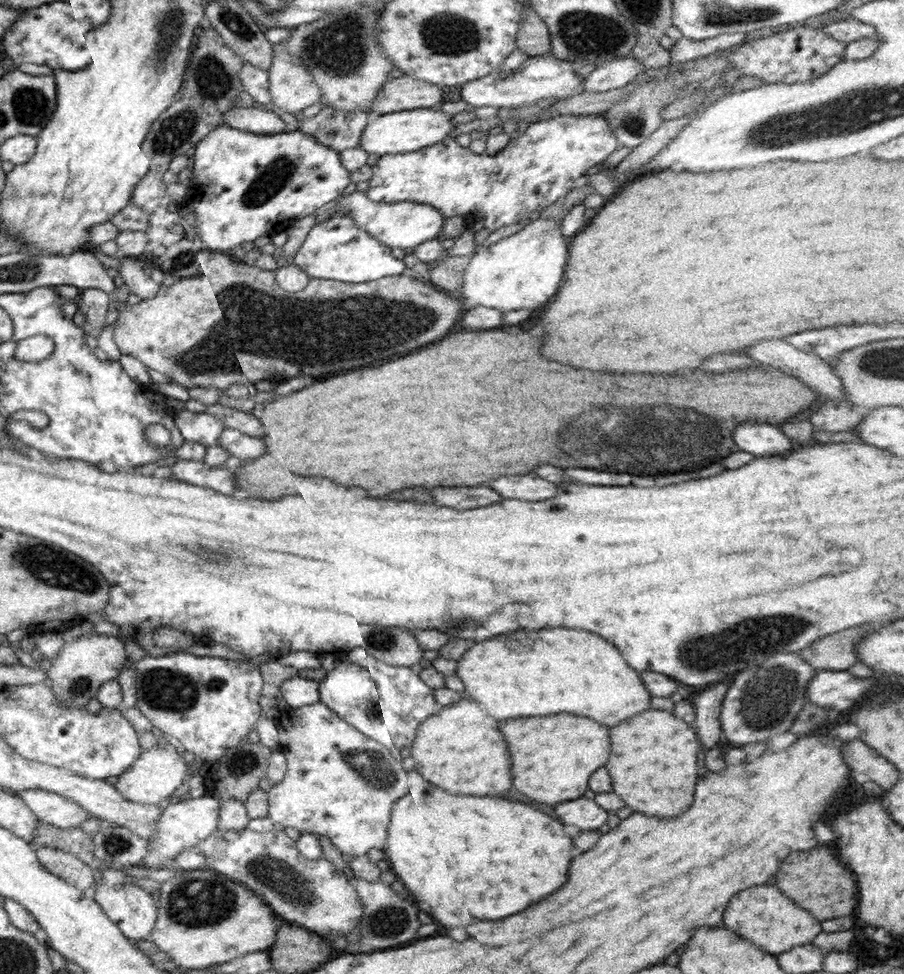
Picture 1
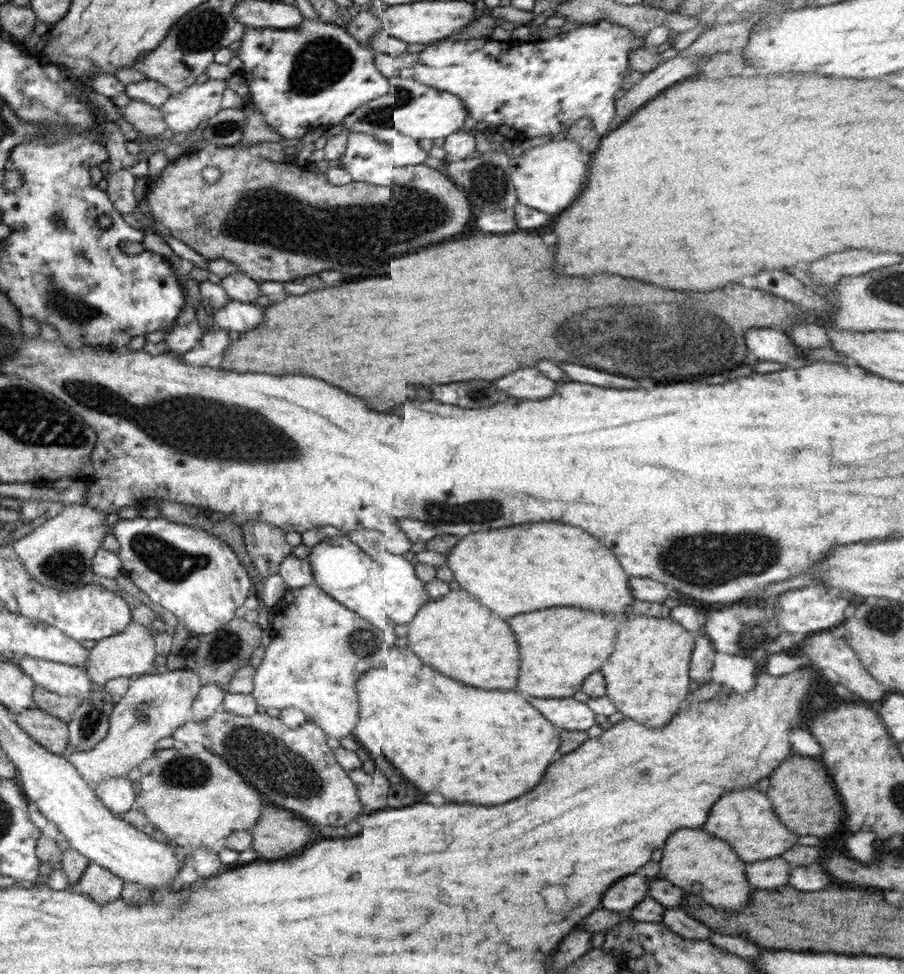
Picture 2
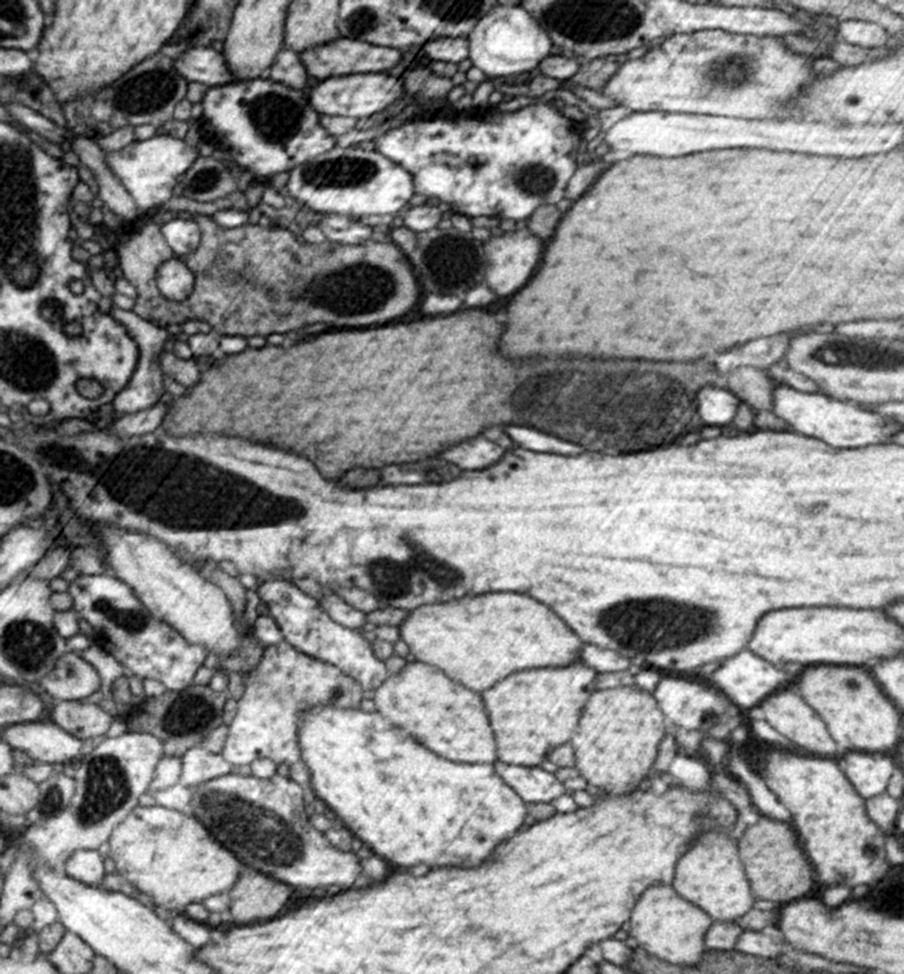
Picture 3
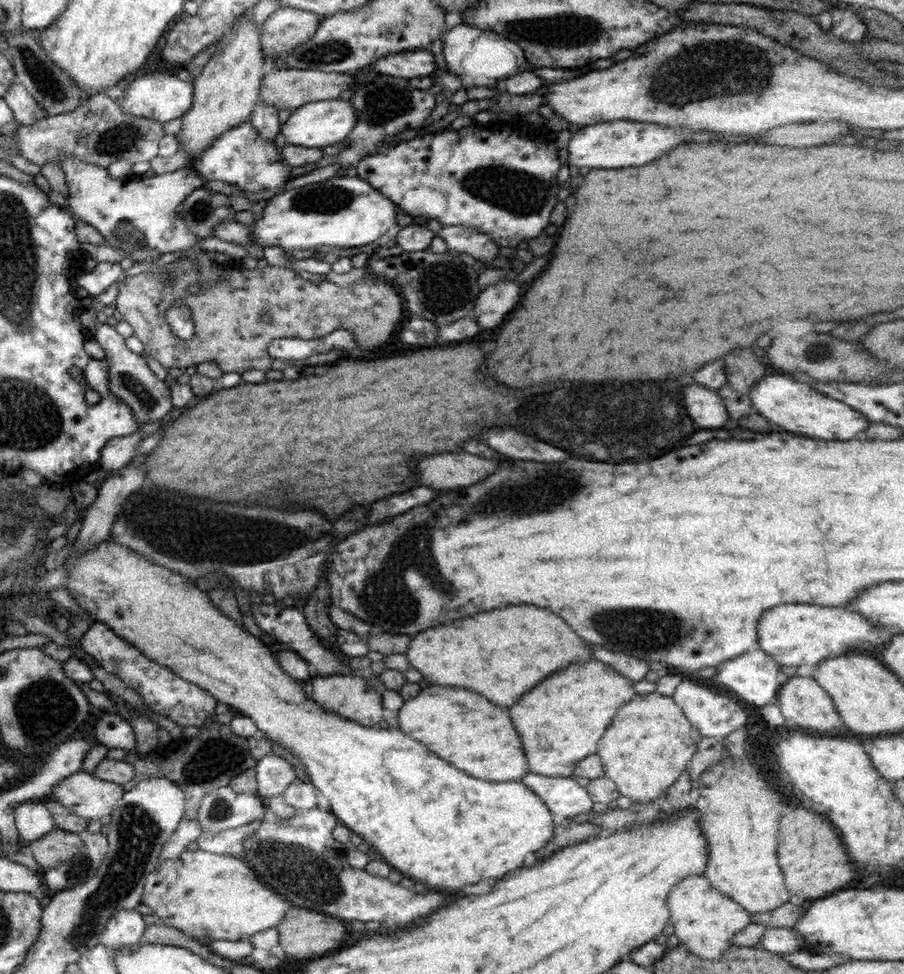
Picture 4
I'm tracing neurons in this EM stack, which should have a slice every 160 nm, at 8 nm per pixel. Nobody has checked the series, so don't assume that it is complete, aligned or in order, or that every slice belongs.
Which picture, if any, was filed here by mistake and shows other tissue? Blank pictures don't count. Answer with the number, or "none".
none

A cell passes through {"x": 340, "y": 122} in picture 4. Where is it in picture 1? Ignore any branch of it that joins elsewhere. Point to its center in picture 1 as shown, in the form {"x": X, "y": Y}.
{"x": 400, "y": 132}

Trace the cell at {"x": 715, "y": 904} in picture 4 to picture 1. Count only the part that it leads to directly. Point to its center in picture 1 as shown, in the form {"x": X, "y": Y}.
{"x": 728, "y": 966}

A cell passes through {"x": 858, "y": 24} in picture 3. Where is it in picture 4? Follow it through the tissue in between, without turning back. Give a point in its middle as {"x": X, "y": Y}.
{"x": 845, "y": 23}

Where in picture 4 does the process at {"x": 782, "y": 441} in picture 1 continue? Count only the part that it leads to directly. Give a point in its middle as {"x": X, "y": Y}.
{"x": 705, "y": 406}

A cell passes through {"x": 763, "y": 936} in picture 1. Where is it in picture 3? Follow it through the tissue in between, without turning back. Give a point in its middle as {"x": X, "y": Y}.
{"x": 711, "y": 876}

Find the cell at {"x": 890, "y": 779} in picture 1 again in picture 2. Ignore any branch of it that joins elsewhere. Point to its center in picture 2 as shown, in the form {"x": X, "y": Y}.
{"x": 830, "y": 655}

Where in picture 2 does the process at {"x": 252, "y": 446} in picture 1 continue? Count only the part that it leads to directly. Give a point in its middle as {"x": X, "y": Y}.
{"x": 236, "y": 316}

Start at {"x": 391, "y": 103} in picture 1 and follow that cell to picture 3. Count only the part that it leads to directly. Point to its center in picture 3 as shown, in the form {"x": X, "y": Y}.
{"x": 345, "y": 56}

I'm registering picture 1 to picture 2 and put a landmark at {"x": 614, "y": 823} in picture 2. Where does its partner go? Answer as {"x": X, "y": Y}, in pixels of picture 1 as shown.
{"x": 629, "y": 917}

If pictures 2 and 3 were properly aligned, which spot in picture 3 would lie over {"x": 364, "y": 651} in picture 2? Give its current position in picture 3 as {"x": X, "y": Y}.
{"x": 331, "y": 708}

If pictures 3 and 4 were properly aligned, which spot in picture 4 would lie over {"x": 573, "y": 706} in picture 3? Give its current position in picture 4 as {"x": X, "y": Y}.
{"x": 598, "y": 720}

